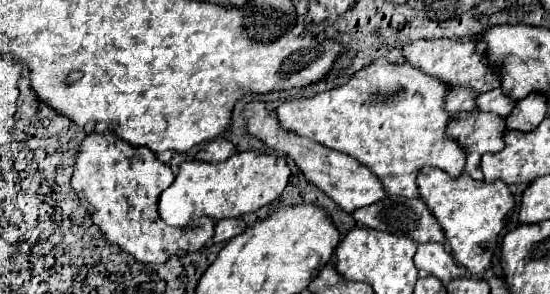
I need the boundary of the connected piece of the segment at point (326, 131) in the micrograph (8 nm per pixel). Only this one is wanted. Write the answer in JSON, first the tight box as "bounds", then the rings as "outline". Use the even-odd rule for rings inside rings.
{"bounds":[277,59,465,197],"outline":[[[377,59],[355,73],[343,87],[323,91],[313,99],[283,103],[277,107],[277,121],[283,129],[309,137],[329,149],[355,157],[367,165],[385,187],[387,195],[419,197],[415,177],[421,167],[439,167],[451,177],[463,173],[465,153],[445,137],[449,117],[441,109],[447,87],[409,65]]]}

